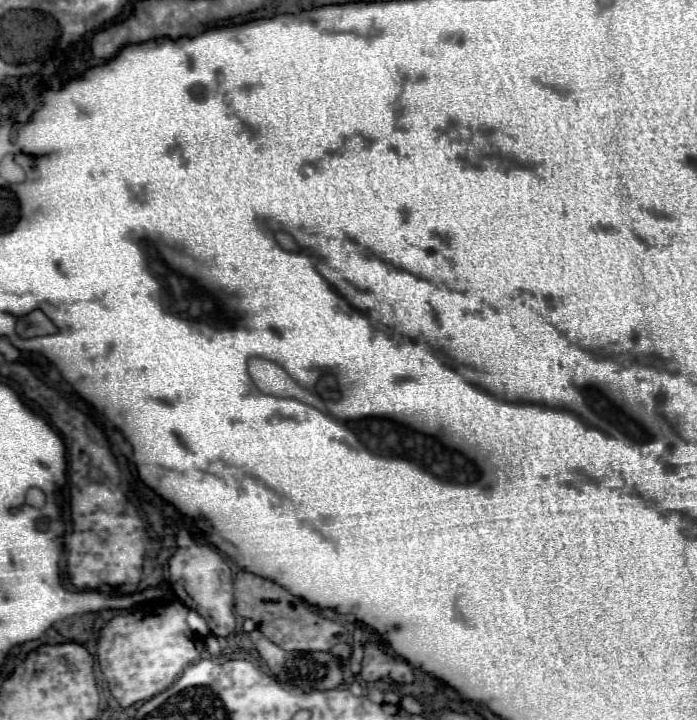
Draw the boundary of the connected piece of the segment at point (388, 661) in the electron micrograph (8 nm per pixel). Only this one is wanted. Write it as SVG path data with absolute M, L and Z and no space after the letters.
M366 644L360 676L364 680L374 678L374 680L366 680L366 682L392 678L398 684L412 684L414 682L414 668L406 660L392 658L386 652L382 652L378 646Z

